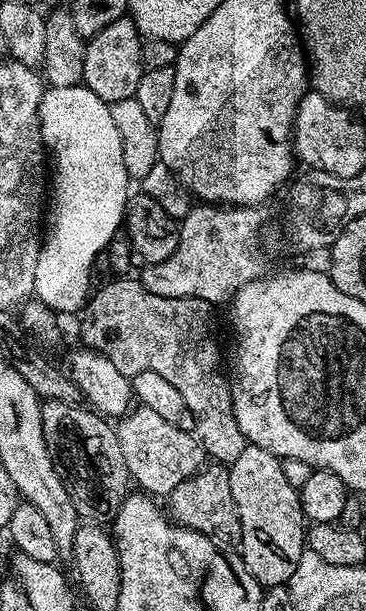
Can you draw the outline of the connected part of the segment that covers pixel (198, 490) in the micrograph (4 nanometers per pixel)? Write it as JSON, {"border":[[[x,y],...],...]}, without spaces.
{"border":[[[205,465],[204,469],[190,476],[190,480],[182,480],[182,484],[174,488],[174,492],[167,494],[166,502],[166,513],[176,525],[184,527],[185,530],[197,530],[199,534],[207,534],[225,548],[235,547],[239,543],[240,521],[234,496],[230,493],[227,465]]]}

